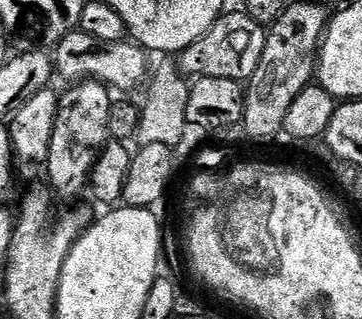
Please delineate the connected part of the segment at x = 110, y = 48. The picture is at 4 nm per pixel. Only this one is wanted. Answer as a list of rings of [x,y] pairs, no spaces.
[[[73,32],[59,40],[56,49],[53,51],[52,57],[57,73],[62,74],[66,84],[75,84],[81,82],[83,79],[94,79],[102,82],[103,85],[118,90],[134,90],[138,85],[145,83],[148,78],[150,70],[150,62],[146,60],[148,57],[147,51],[143,47],[135,44],[133,41],[127,40],[124,42],[101,42],[92,36],[81,32]]]

